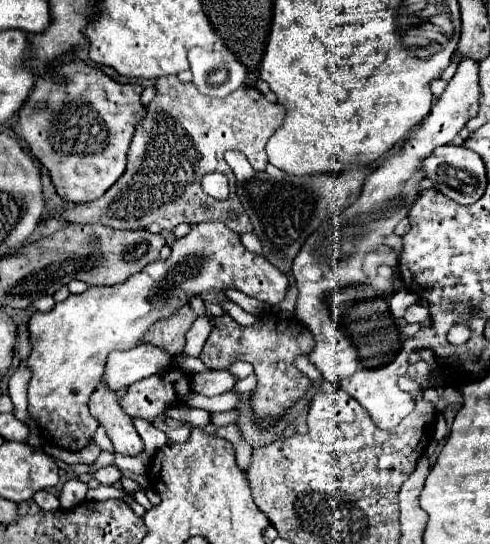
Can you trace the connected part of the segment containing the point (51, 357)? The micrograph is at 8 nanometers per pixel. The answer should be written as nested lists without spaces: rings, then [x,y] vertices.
[[[202,222],[192,226],[192,232],[188,236],[176,240],[176,244],[172,246],[172,254],[166,262],[152,262],[152,266],[146,266],[146,270],[130,276],[118,286],[90,286],[86,292],[70,296],[66,302],[56,304],[46,314],[34,314],[28,322],[28,334],[32,344],[32,350],[26,358],[26,364],[32,372],[32,378],[28,382],[28,412],[38,422],[42,434],[64,450],[84,450],[98,428],[96,418],[88,412],[88,398],[102,380],[102,368],[106,366],[108,354],[112,350],[130,350],[138,346],[142,334],[156,320],[174,314],[174,310],[186,304],[190,296],[224,288],[236,288],[250,298],[274,306],[284,300],[288,290],[288,278],[278,272],[276,266],[270,266],[270,262],[266,262],[266,258],[262,258],[260,254],[248,252],[242,246],[240,236],[230,228],[222,226],[222,222]]]

